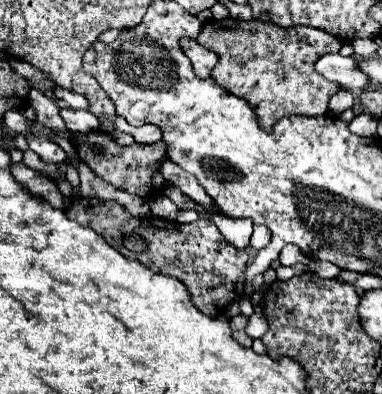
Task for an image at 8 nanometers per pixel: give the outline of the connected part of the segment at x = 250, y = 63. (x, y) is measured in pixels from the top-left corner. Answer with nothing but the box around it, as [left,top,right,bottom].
[197,17,343,129]

